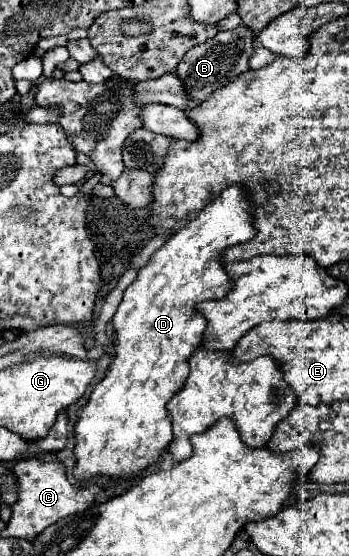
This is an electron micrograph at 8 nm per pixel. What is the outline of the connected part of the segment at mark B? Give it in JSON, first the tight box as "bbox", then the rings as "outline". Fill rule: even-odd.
{"bbox":[177,25,253,105],"outline":[[[239,25],[237,29],[231,29],[231,31],[221,31],[221,33],[217,33],[215,39],[189,49],[183,57],[183,61],[179,63],[177,73],[179,73],[179,77],[183,77],[183,81],[187,81],[187,95],[191,97],[191,101],[195,101],[195,105],[199,105],[215,89],[227,85],[229,81],[233,81],[235,77],[245,73],[249,69],[251,53],[253,53],[253,31],[245,25]]]}

